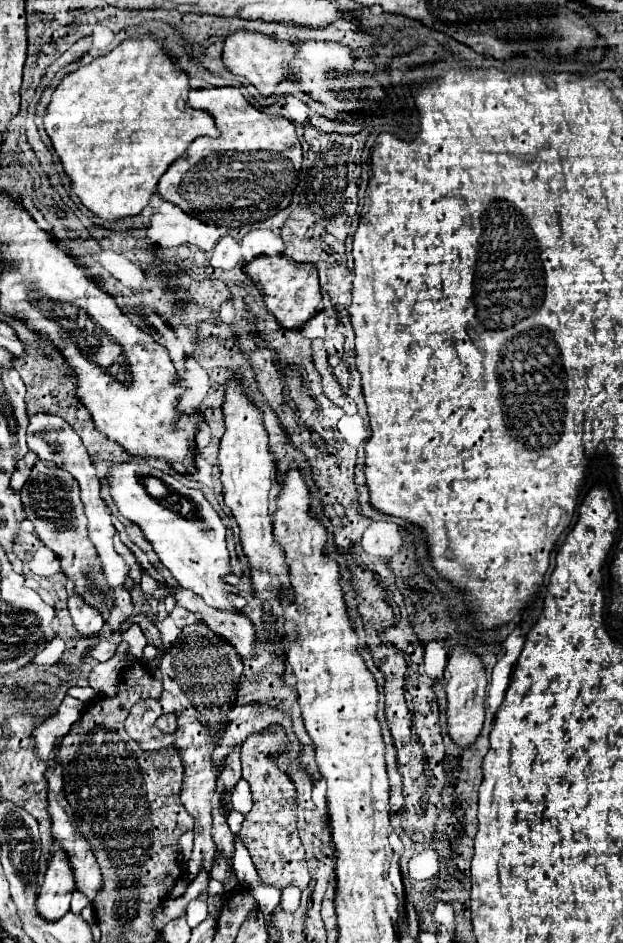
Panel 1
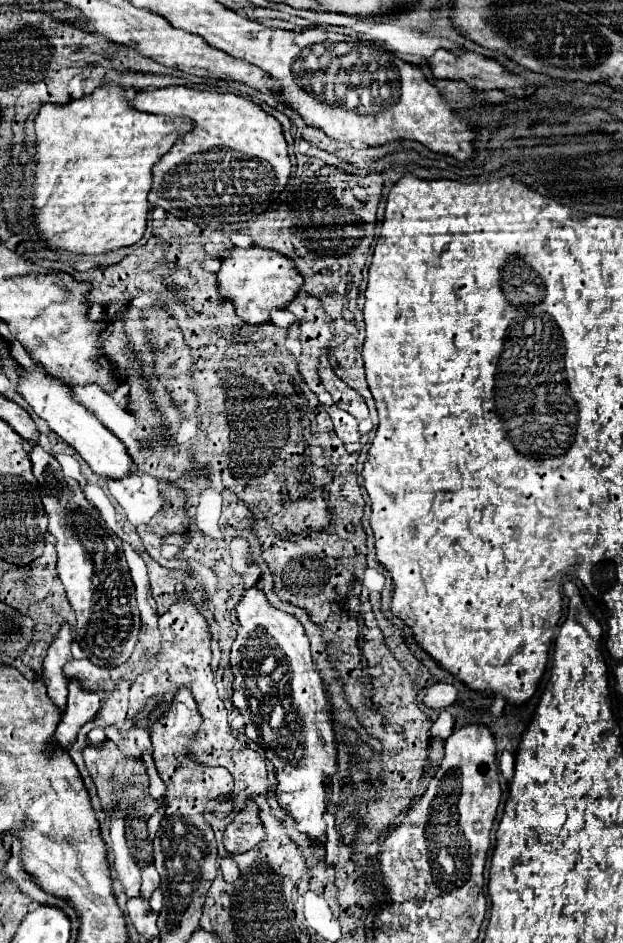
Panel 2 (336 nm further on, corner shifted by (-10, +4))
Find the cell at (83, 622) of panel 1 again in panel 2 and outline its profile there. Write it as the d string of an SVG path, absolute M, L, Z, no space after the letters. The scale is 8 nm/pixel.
M70 681L68 691L68 707L54 733L54 741L58 741L62 747L74 741L78 729L88 723L100 709L100 693L84 689L80 681Z

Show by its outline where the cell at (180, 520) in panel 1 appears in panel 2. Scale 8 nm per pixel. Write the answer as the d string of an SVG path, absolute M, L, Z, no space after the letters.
M40 365L34 371L26 371L26 369L20 371L20 385L16 387L16 391L30 403L30 407L38 417L48 421L50 429L56 435L60 435L68 445L72 445L82 455L82 459L92 467L94 473L98 473L104 479L124 479L132 473L130 471L132 459L124 443L112 431L108 431L88 409L76 403L68 395L68 387L62 381L48 377Z

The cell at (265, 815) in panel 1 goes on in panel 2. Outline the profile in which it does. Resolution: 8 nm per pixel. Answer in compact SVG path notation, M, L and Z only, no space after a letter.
M246 799L244 807L232 819L232 823L224 831L224 847L230 853L244 853L258 845L266 837L266 829L258 815L256 801Z

